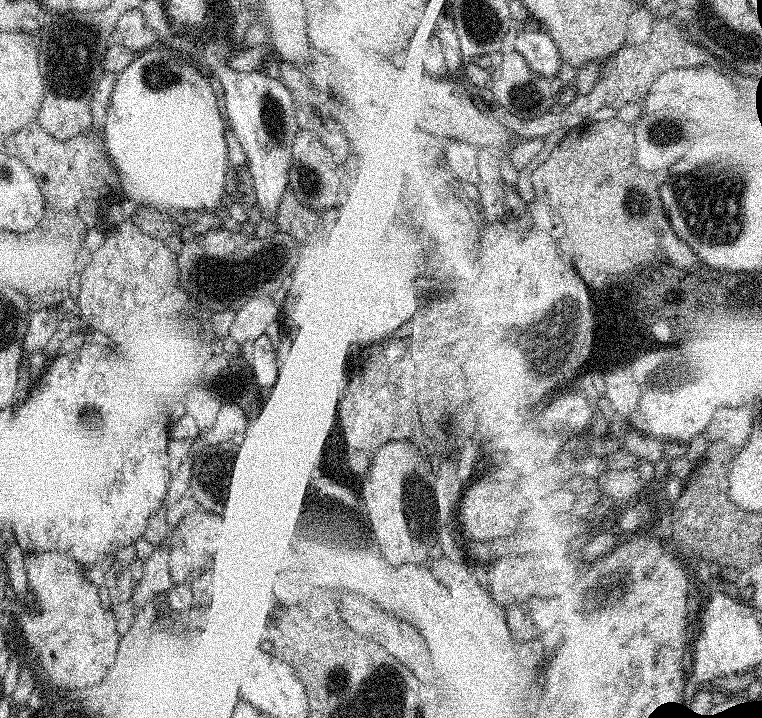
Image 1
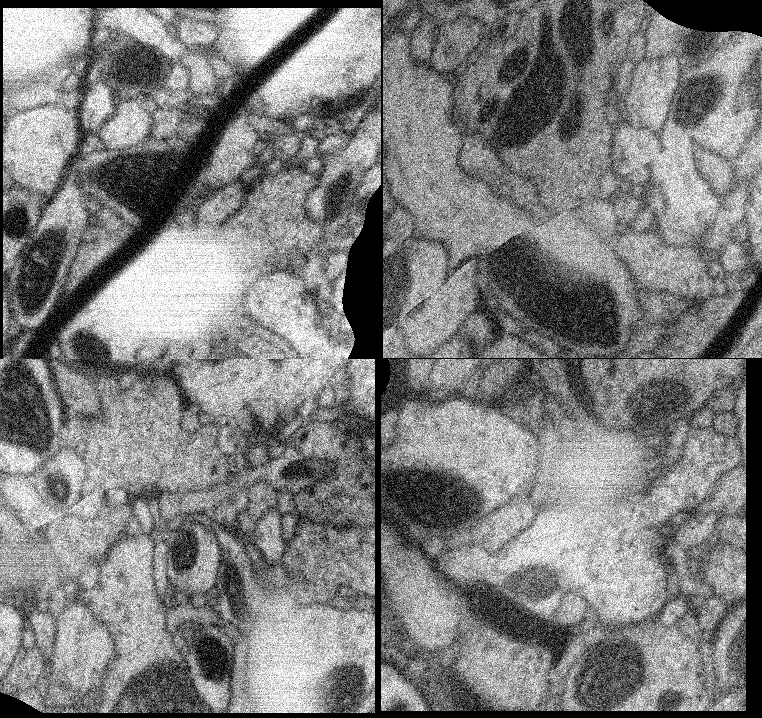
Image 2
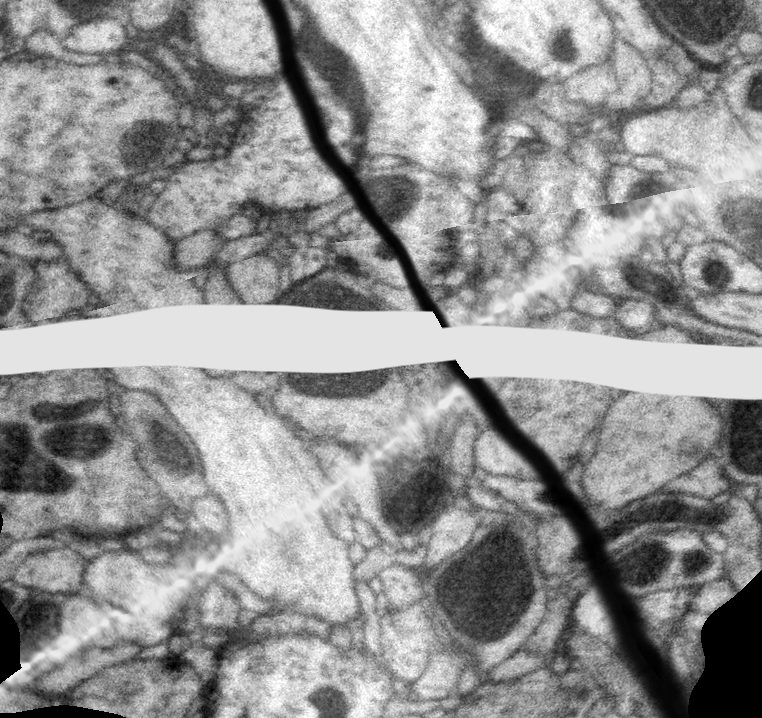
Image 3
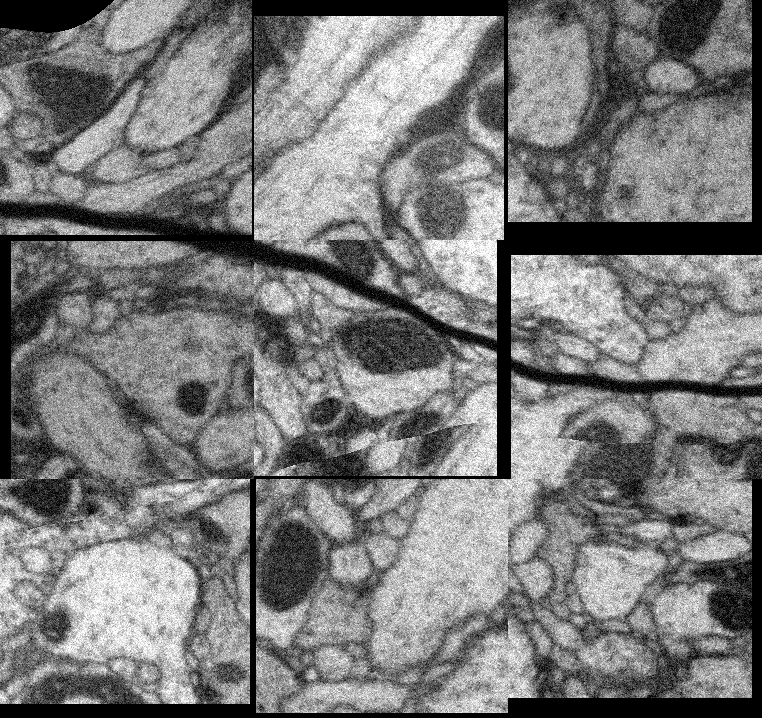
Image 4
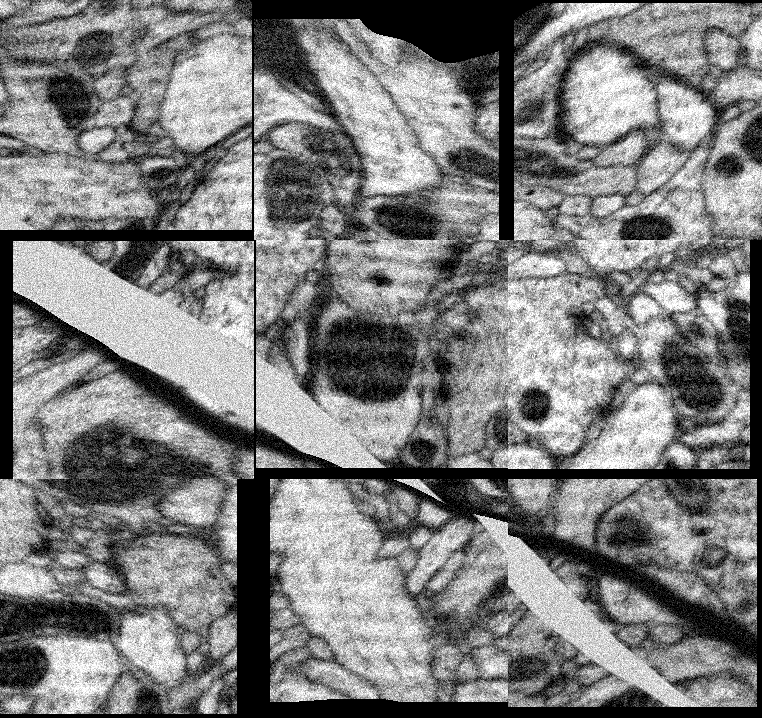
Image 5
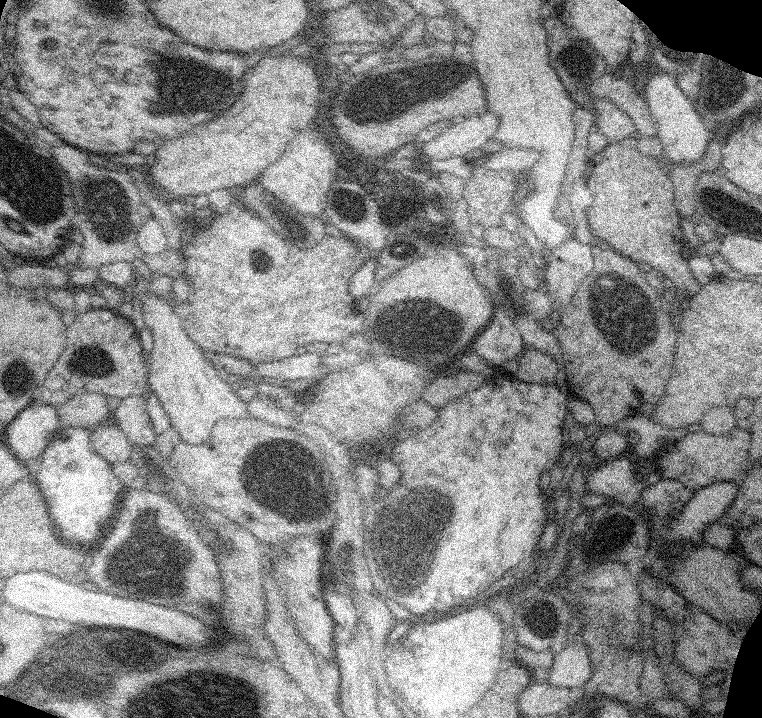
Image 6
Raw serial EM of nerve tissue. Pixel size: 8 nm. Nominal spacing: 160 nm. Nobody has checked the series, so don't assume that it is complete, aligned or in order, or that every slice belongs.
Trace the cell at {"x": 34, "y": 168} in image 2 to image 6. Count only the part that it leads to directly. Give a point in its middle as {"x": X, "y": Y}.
{"x": 302, "y": 179}

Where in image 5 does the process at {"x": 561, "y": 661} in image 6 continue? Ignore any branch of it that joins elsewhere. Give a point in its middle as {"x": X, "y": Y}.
{"x": 92, "y": 140}

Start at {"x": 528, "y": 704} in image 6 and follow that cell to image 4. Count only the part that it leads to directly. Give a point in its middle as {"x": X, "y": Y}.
{"x": 636, "y": 50}

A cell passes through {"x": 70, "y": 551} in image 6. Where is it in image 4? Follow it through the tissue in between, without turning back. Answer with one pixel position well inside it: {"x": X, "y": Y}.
{"x": 74, "y": 88}

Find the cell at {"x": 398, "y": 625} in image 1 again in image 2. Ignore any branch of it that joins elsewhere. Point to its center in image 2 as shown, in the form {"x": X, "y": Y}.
{"x": 476, "y": 156}

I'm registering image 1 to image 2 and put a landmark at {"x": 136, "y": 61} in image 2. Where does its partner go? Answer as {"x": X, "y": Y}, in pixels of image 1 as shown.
{"x": 233, "y": 381}

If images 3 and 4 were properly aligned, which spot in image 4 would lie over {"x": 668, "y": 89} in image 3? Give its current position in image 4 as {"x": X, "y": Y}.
{"x": 84, "y": 161}

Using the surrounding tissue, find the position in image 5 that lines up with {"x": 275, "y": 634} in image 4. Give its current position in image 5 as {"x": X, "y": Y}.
{"x": 503, "y": 613}

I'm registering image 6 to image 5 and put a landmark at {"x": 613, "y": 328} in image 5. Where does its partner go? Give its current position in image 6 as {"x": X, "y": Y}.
{"x": 159, "y": 279}

